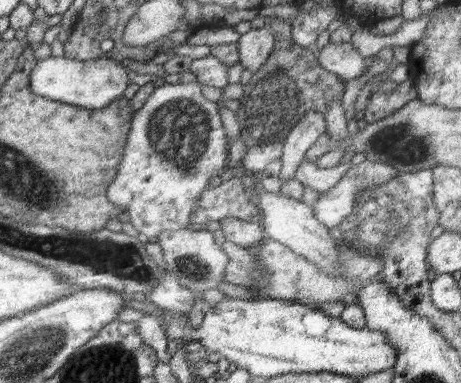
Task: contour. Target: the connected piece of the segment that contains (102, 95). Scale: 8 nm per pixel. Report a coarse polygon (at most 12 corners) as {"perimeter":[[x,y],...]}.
{"perimeter":[[50,57],[31,72],[31,91],[100,109],[131,82],[107,58]]}

